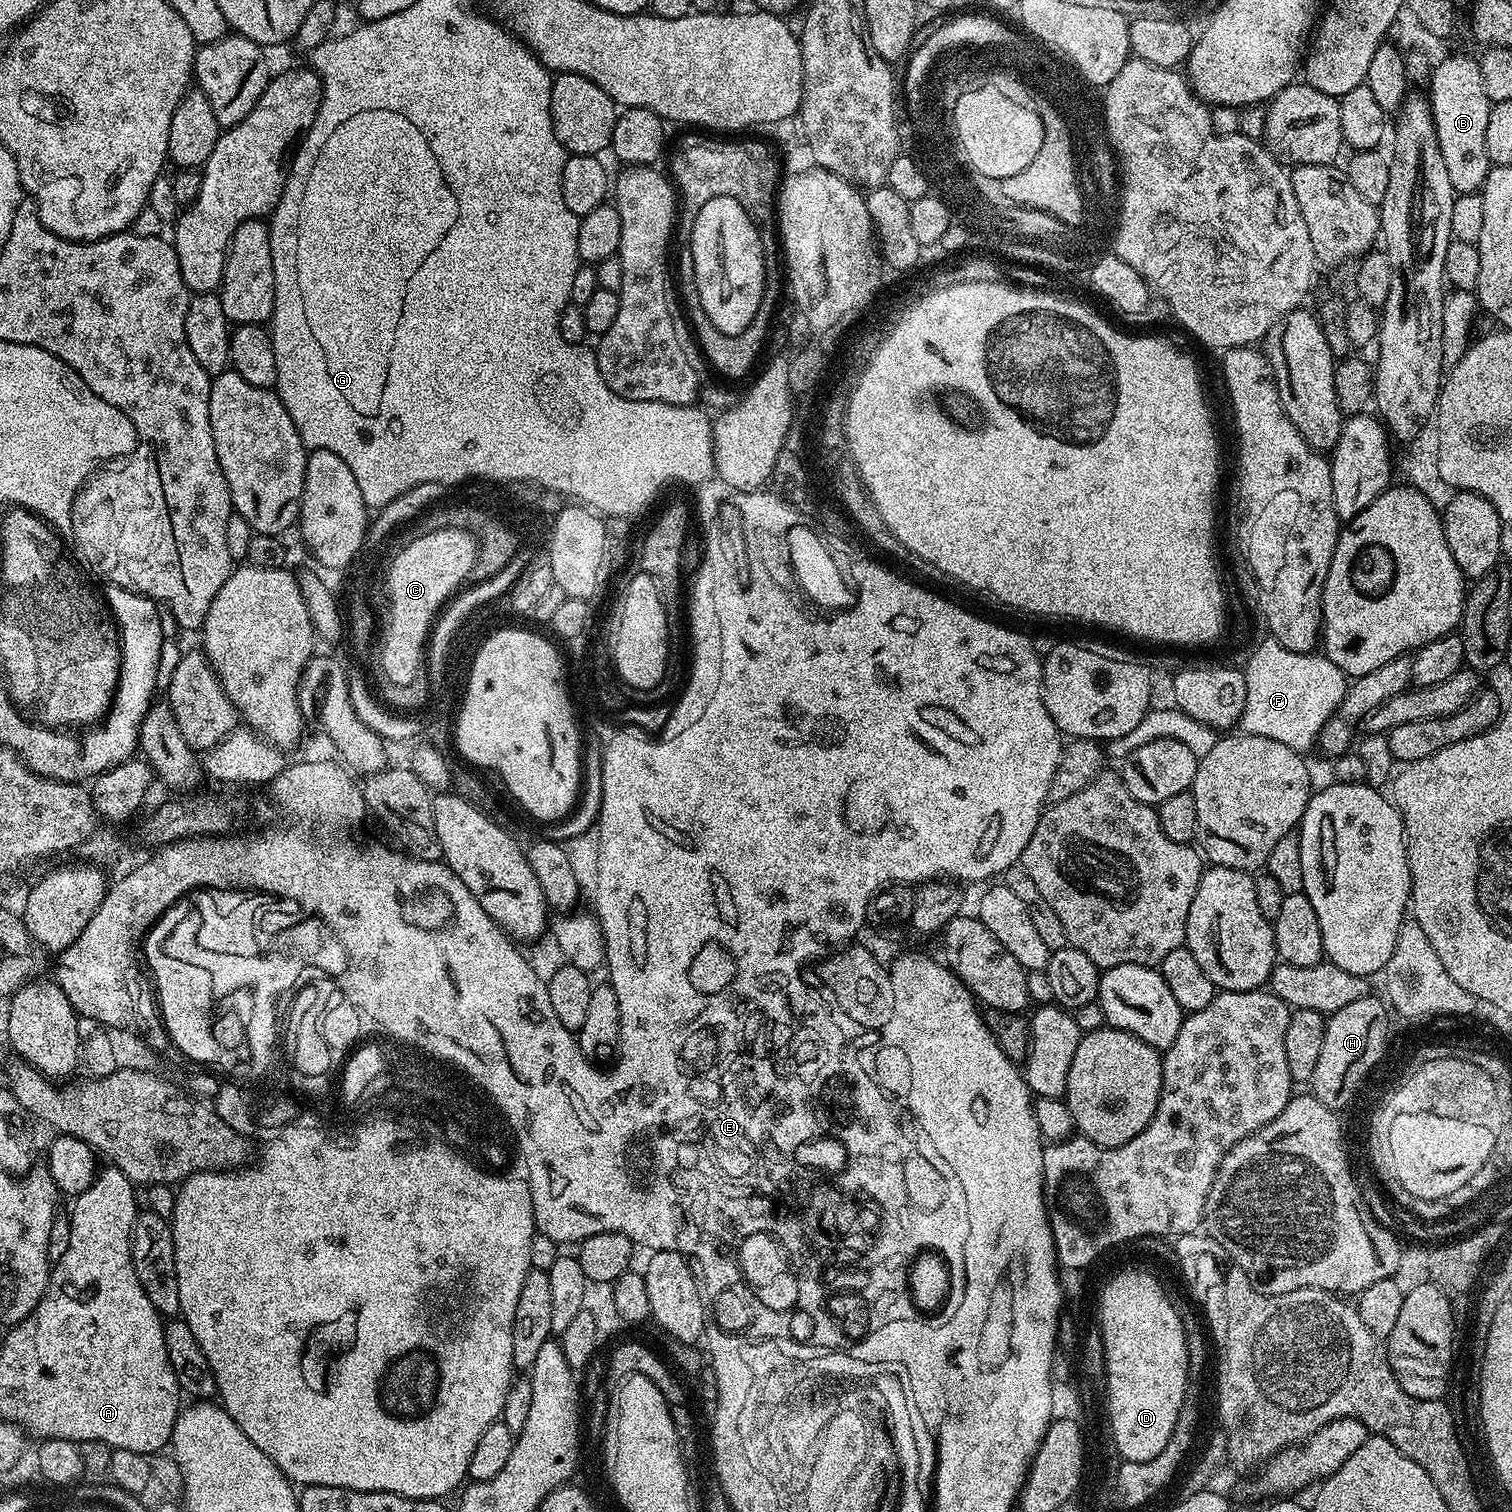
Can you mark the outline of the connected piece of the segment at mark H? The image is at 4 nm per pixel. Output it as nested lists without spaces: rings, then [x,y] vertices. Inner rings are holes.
[[[1376,994],[1364,996],[1327,1017],[1322,1051],[1310,1081],[1311,1095],[1327,1107],[1329,1104],[1343,1104],[1348,1100],[1364,1070],[1380,1055],[1381,1044],[1384,1044],[1385,1019],[1390,1008],[1379,995],[1377,996]]]

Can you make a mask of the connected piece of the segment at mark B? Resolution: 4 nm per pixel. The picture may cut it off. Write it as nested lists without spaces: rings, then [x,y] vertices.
[[[1448,56],[1432,72],[1432,89],[1426,92],[1432,106],[1432,117],[1438,134],[1438,146],[1442,150],[1442,159],[1446,161],[1446,170],[1450,173],[1450,186],[1458,194],[1479,193],[1488,177],[1488,155],[1486,154],[1486,122],[1490,118],[1492,104],[1482,86],[1480,62],[1473,56]]]

